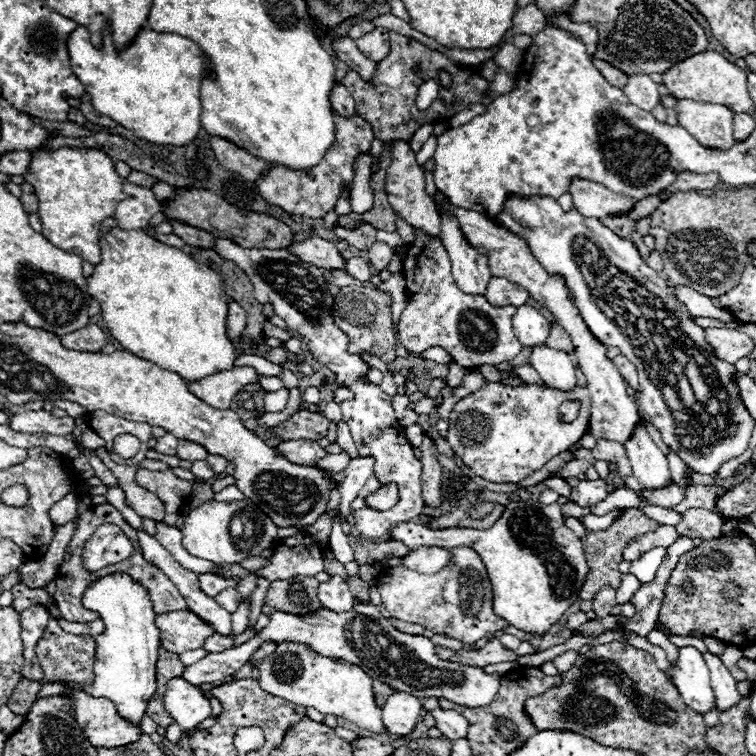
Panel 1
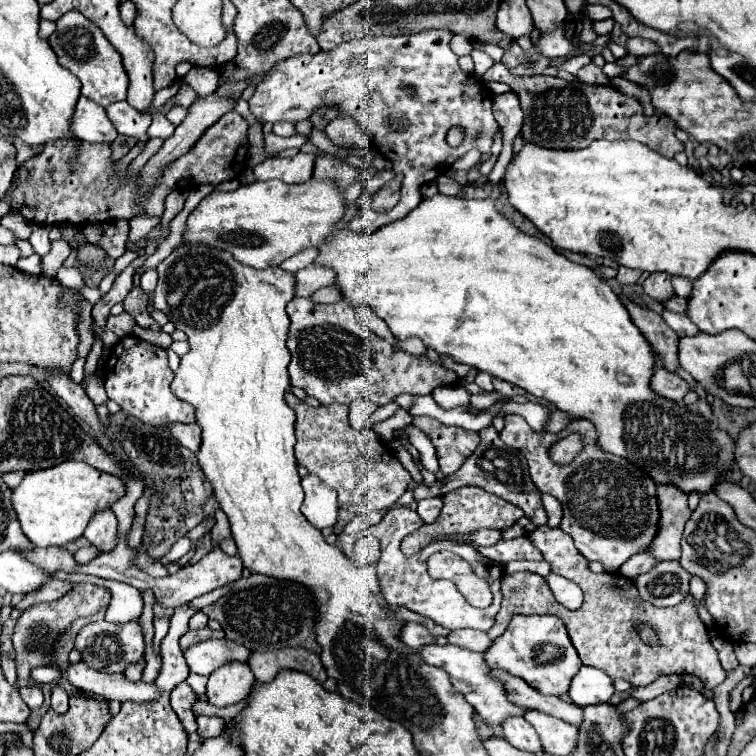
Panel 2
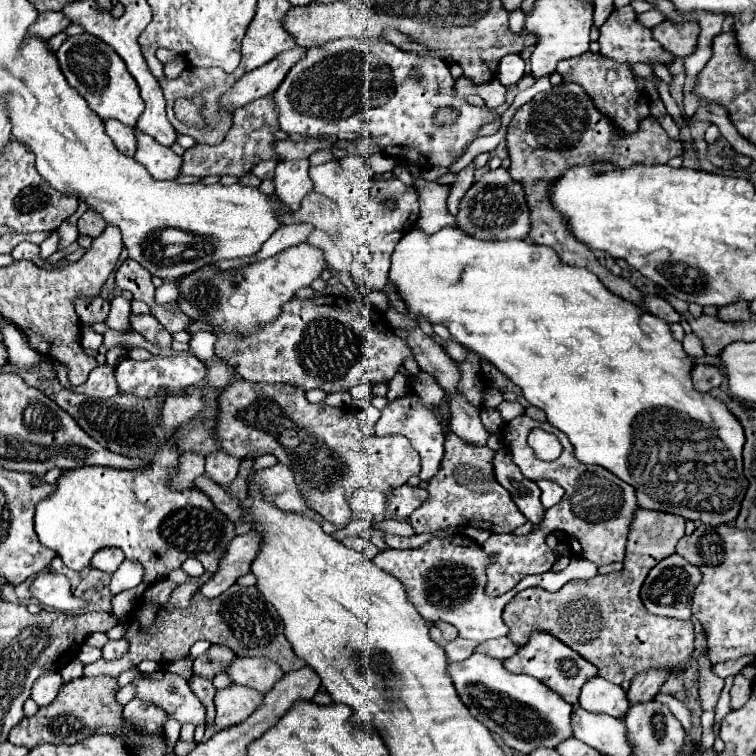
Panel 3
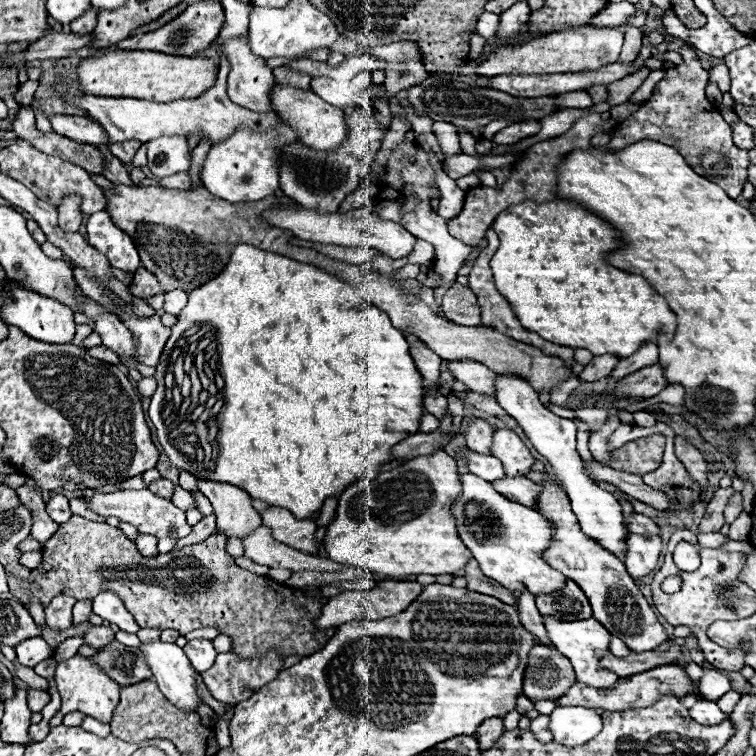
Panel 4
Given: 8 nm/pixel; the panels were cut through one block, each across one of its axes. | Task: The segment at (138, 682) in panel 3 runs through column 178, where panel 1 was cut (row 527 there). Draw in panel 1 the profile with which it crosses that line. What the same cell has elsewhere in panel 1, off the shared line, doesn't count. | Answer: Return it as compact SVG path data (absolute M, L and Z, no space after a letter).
M692 508L682 512L682 522L676 526L680 536L688 538L702 538L702 540L716 540L722 536L724 520L704 508Z

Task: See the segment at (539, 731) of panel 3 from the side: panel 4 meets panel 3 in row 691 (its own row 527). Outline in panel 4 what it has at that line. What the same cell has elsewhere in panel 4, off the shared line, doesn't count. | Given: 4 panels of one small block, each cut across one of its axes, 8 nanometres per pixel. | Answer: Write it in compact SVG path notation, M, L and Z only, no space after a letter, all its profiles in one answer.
M472 472L460 476L462 494L452 504L452 516L456 520L462 542L470 548L480 570L506 586L508 590L522 590L522 586L538 596L540 592L554 592L564 586L566 576L550 568L542 560L544 548L548 548L554 528L534 508L522 506L494 492L492 484L478 478Z

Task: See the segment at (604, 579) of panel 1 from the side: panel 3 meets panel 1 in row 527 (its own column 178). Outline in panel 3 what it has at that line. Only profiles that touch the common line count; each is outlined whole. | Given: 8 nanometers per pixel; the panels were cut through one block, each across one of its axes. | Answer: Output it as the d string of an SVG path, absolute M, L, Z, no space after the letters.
M162 578L154 582L142 596L138 604L138 612L132 616L128 630L124 638L130 640L130 650L128 656L122 656L120 660L106 661L103 658L90 664L84 664L84 674L86 678L96 678L96 676L110 676L118 678L122 672L136 668L142 660L154 660L158 664L172 662L180 656L186 656L190 646L196 640L208 640L216 644L228 646L236 656L260 656L268 658L280 664L284 672L300 670L306 666L304 660L300 660L288 638L284 636L284 624L282 618L278 616L276 608L260 596L256 586L238 586L234 584L226 592L222 592L216 598L204 598L200 592L194 594L192 604L186 610L172 608L168 604L168 596L175 590L175 583L168 578Z

